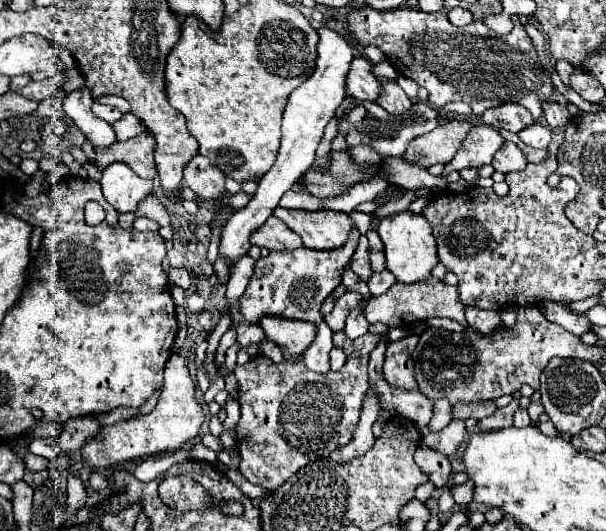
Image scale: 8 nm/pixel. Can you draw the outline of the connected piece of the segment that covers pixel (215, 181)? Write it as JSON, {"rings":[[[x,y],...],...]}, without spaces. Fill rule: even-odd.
{"rings":[[[196,155],[186,165],[184,185],[188,185],[202,199],[222,199],[226,193],[222,171],[218,171],[218,167],[202,155]]]}

